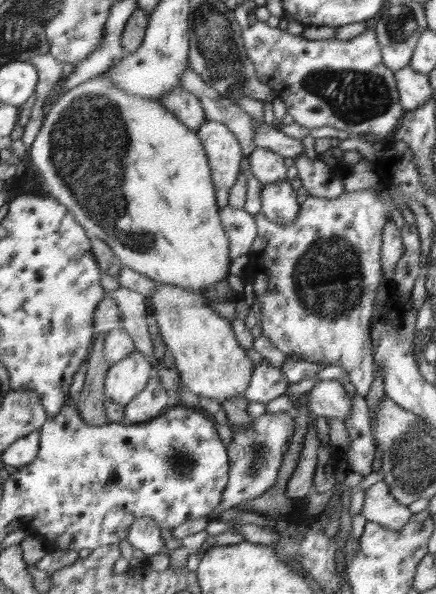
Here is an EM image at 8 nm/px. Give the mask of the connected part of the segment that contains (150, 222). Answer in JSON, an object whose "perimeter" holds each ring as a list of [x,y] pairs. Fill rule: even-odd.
{"perimeter":[[[110,75],[96,76],[70,89],[53,103],[34,140],[29,158],[40,173],[43,189],[48,192],[47,195],[58,199],[59,203],[66,204],[72,212],[75,212],[75,219],[78,219],[78,222],[86,228],[86,233],[105,242],[124,266],[158,283],[171,283],[187,291],[203,294],[212,285],[228,277],[232,262],[229,257],[228,235],[219,217],[220,209],[217,207],[216,191],[206,152],[196,132],[191,131],[182,121],[179,121],[175,114],[167,111],[159,99],[131,95],[129,91],[117,88],[117,83],[114,83],[114,79],[110,79]],[[125,207],[135,207],[135,213],[125,211]]]}

